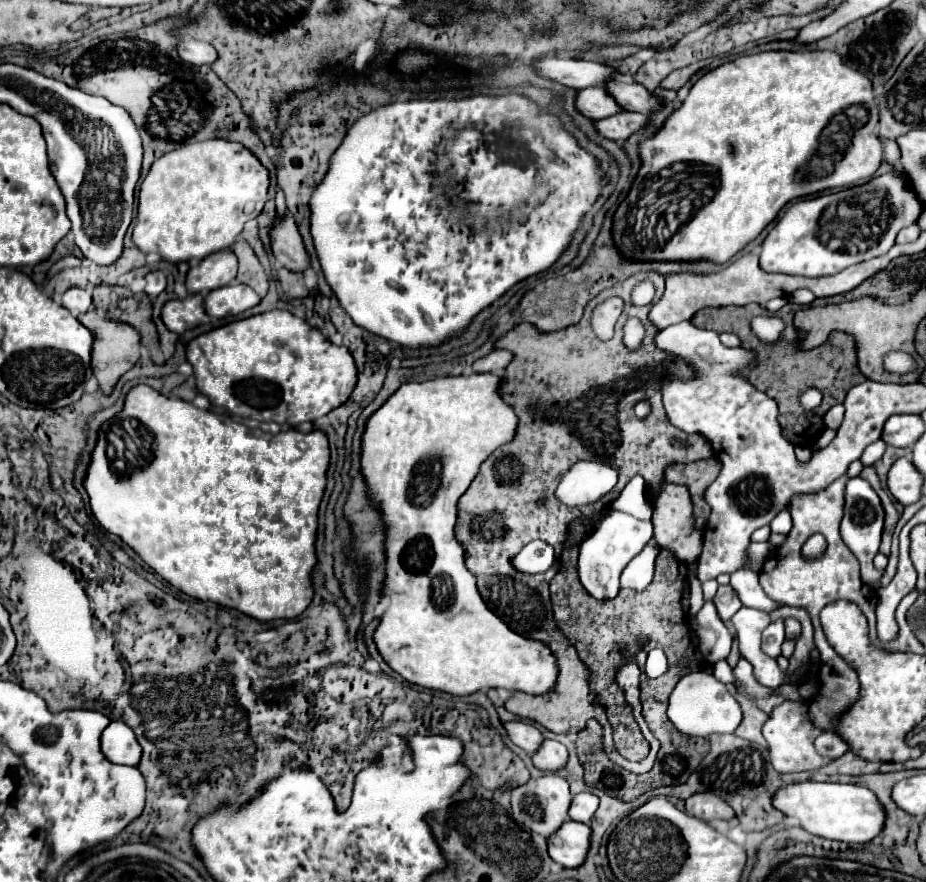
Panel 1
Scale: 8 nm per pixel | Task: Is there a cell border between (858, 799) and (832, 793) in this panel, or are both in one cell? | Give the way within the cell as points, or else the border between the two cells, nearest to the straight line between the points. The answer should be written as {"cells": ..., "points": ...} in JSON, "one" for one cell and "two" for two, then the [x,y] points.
{"cells":"one","points":[[845,795]]}

